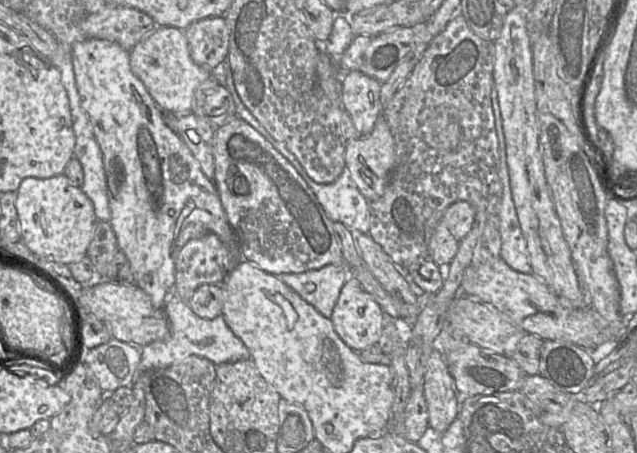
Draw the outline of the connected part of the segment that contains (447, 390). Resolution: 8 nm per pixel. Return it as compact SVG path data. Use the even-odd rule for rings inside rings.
M433 349L423 377L423 393L428 411L428 426L441 435L459 416L461 396L455 389L444 356Z

